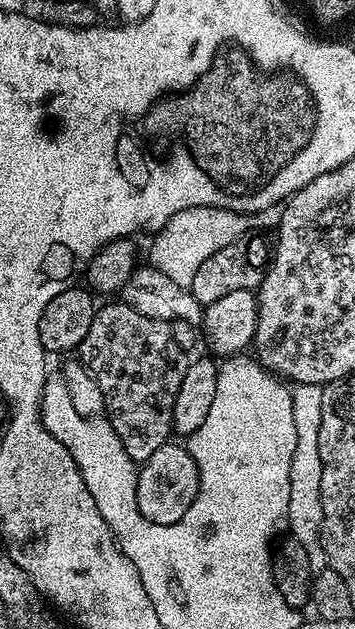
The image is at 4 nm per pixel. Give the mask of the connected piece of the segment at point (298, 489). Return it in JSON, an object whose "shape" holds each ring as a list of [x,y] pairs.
{"shape":[[[298,384],[292,389],[291,414],[295,417],[295,454],[291,457],[291,502],[289,503],[288,535],[303,550],[311,562],[313,573],[327,566],[321,523],[323,522],[323,458],[319,458],[319,426],[323,426],[323,387],[320,384]]]}

